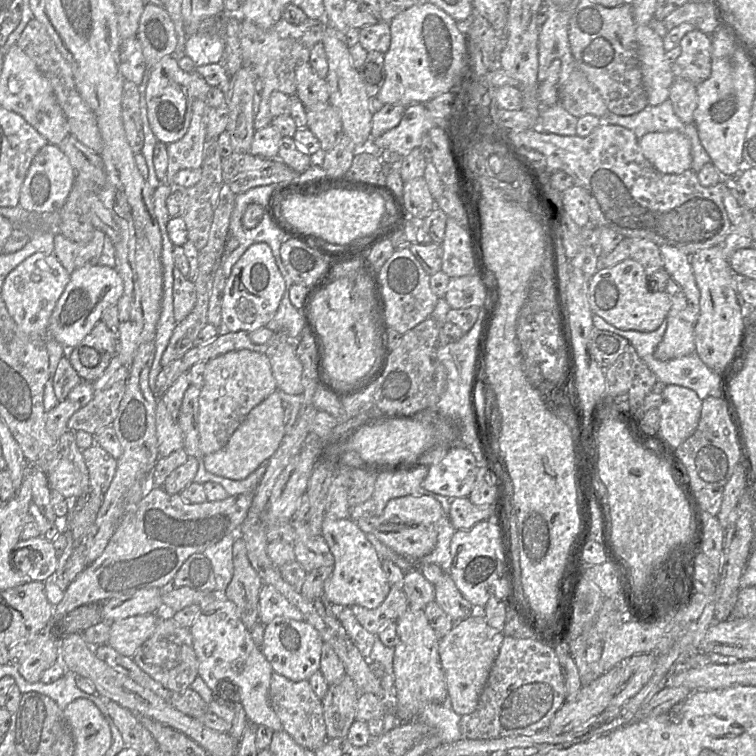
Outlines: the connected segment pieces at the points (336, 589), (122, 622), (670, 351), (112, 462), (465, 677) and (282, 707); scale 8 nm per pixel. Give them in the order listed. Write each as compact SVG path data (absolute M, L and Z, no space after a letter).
M325 517L321 535L334 557L333 570L324 583L323 594L332 604L345 607L359 605L367 609L379 607L388 596L391 585L374 546L355 521L350 518Z
M158 614L130 616L110 623L107 645L119 654L132 658L155 631Z
M668 316L667 321L664 336L654 351L655 358L667 361L694 353L694 324L676 316Z
M96 443L81 450L89 475L89 494L104 495L117 469L117 460Z
M478 611L462 621L455 621L452 629L440 638L438 650L446 677L448 697L453 710L460 716L476 709L503 639L502 631L489 626Z
M273 671L269 702L282 724L282 730L300 746L315 751L327 740L322 699L315 695L308 680L294 682Z

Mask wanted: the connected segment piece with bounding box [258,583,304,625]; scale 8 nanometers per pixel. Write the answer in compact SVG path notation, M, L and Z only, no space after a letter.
M263 584L259 592L258 620L267 625L275 617L285 617L294 620L304 620L301 611L291 604L273 586Z

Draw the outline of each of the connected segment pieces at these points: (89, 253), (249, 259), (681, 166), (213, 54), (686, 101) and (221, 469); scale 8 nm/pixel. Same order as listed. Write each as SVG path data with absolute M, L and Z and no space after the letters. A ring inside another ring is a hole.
M95 229L91 241L77 243L66 238L59 232L54 233L54 254L71 274L83 266L98 265L99 258L103 251L105 233Z
M263 242L251 245L234 264L227 279L220 328L224 331L249 333L265 327L274 318L284 292L285 282L270 247Z
M680 132L648 133L638 143L644 157L664 174L681 174L691 169L691 143Z
M195 34L185 36L181 54L189 57L195 67L219 63L224 53L224 42L219 36Z
M675 78L671 88L669 99L673 110L679 119L686 123L694 123L694 114L698 106L697 86L685 79Z
M276 390L254 407L220 450L203 456L208 472L232 480L243 480L267 463L277 451L286 432L279 391Z

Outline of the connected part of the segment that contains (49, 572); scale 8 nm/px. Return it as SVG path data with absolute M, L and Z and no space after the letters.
M43 536L20 540L12 551L12 565L32 581L56 577L58 556L52 543Z

